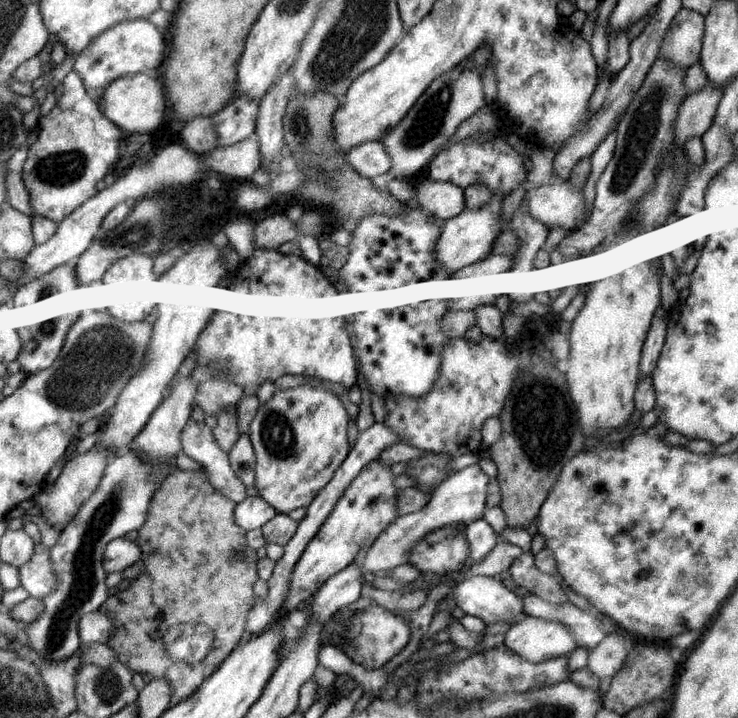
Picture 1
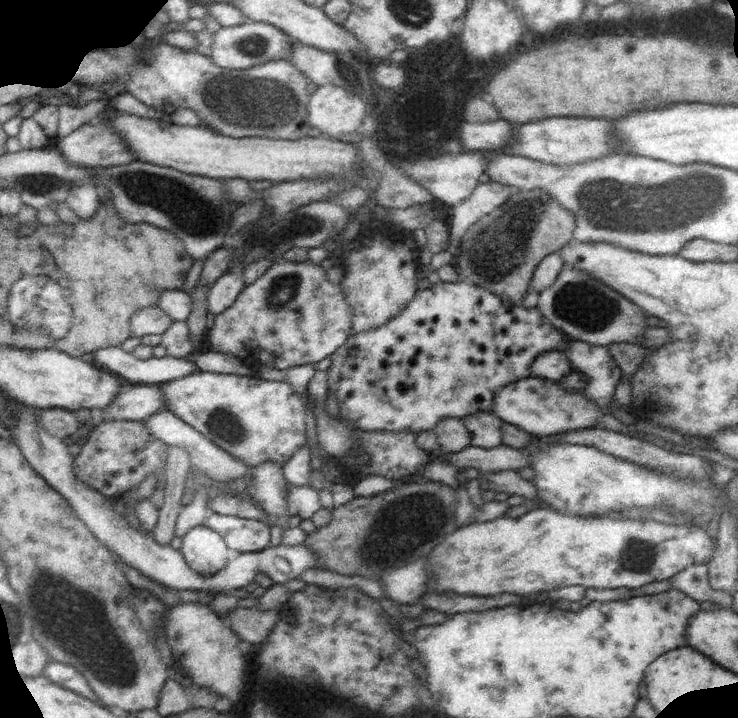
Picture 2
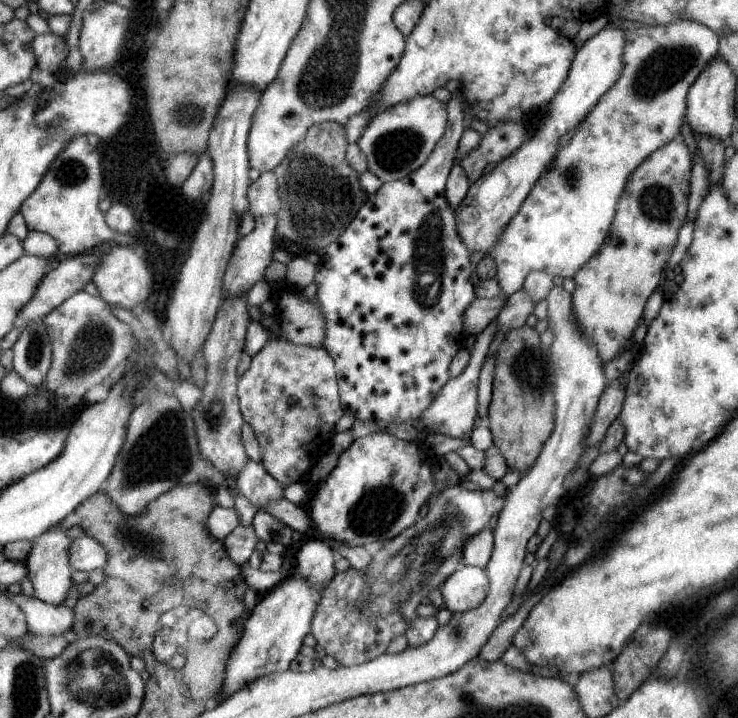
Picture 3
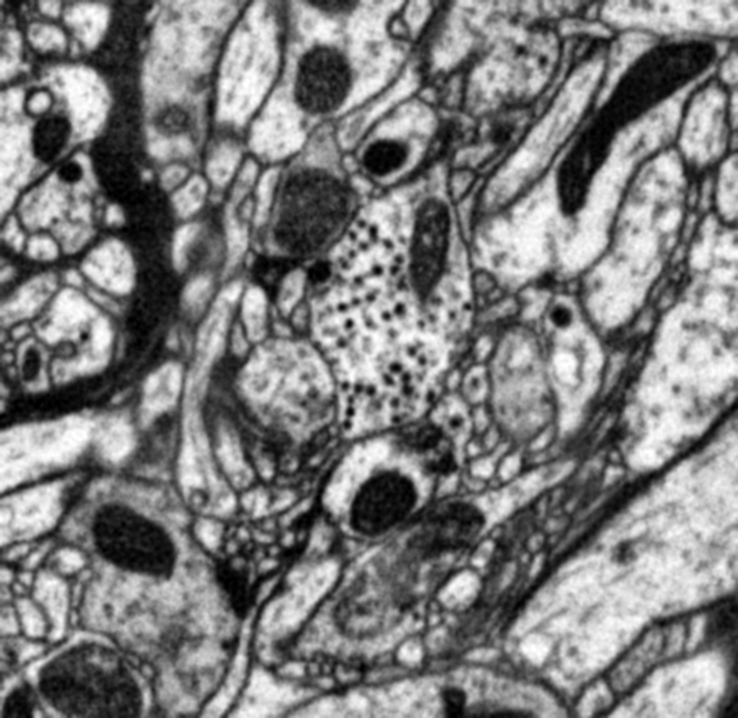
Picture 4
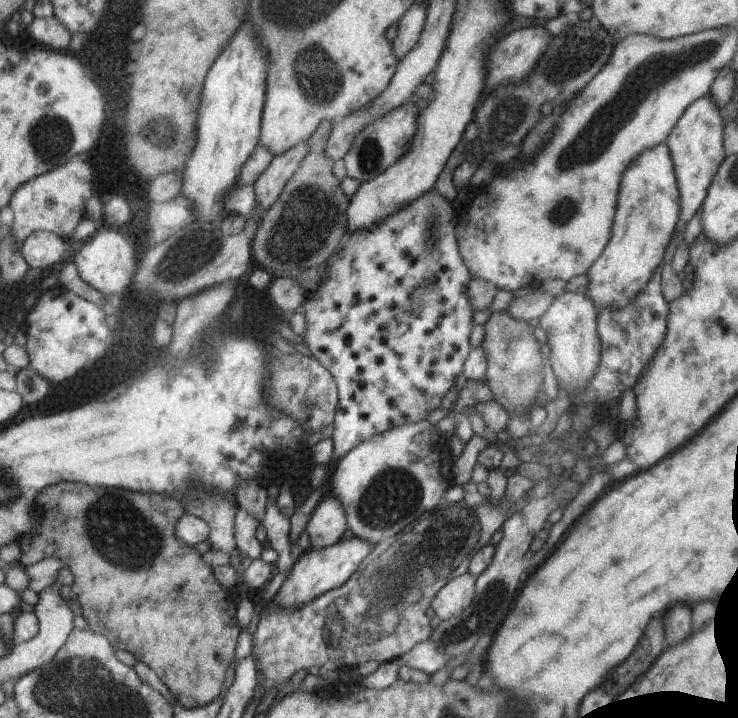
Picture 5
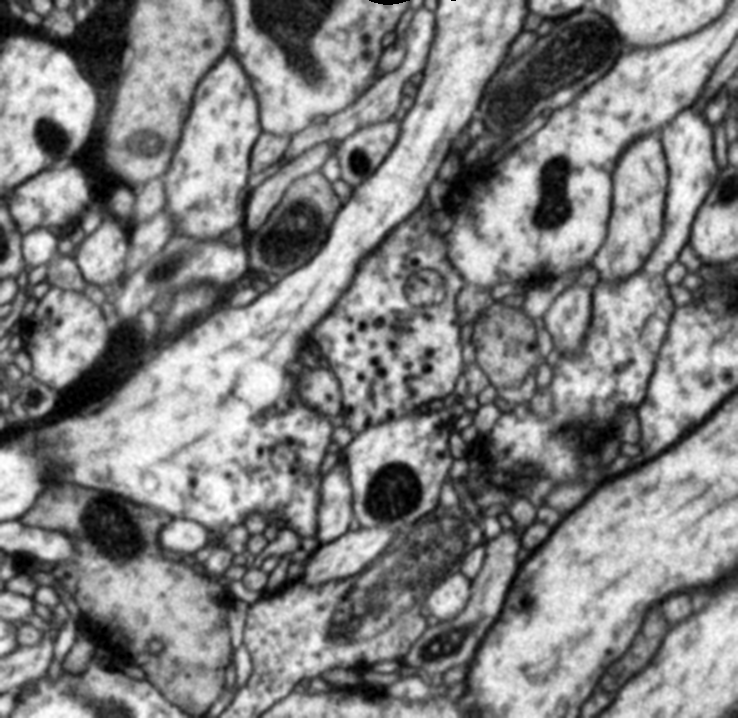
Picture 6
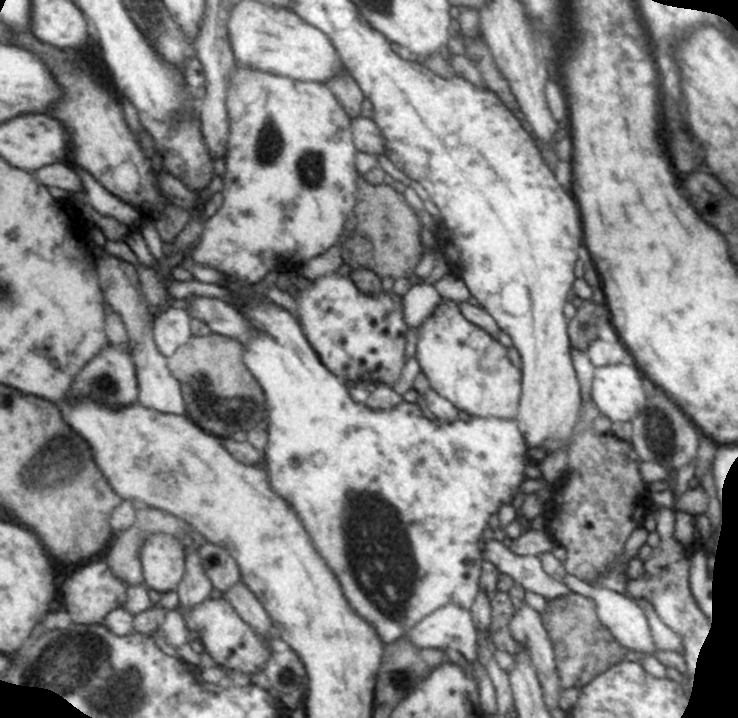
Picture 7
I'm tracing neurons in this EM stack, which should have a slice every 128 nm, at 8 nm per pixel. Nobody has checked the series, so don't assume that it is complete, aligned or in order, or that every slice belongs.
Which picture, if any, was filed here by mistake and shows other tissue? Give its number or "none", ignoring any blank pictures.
none

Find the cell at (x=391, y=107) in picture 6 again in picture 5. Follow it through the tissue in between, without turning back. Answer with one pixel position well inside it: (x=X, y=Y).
(x=267, y=189)

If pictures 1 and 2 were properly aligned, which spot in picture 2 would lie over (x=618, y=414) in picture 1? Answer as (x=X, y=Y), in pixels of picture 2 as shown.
(x=432, y=603)

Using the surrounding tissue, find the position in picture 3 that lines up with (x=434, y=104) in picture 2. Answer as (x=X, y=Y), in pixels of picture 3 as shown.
(x=165, y=193)

